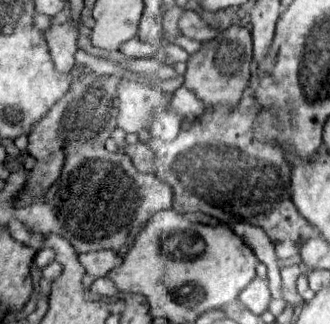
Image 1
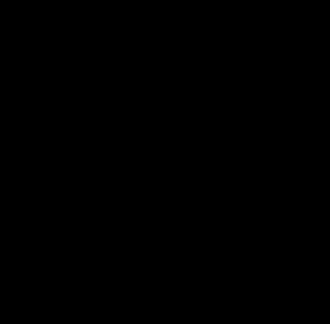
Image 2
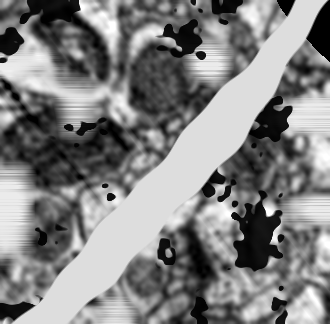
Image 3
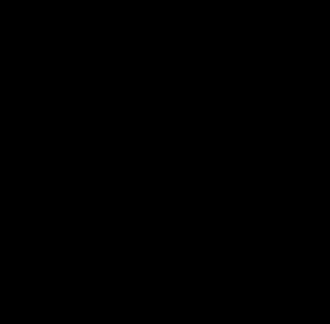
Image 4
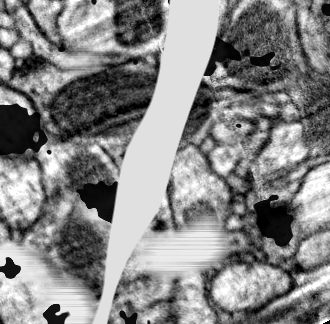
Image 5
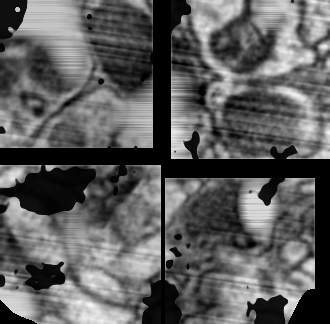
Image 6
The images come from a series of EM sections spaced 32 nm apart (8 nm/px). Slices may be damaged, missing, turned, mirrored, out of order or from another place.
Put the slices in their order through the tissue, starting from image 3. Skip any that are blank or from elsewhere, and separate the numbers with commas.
3, 6, 5, 1

